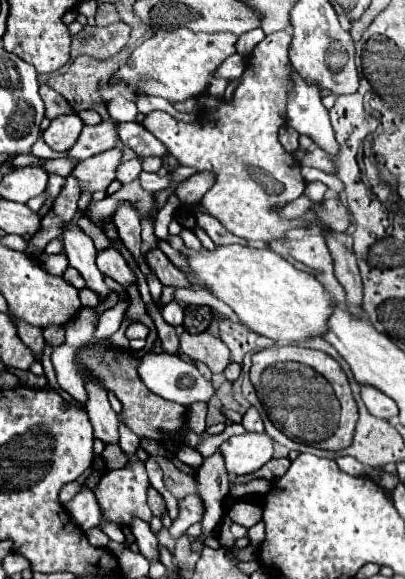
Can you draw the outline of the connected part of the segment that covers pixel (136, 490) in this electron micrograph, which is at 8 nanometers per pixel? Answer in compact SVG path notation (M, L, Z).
M120 423L120 449L126 453L128 465L126 465L124 469L108 471L108 473L100 479L100 483L94 487L96 501L98 501L100 509L102 509L104 521L116 523L120 529L130 527L134 519L142 519L142 521L146 521L146 523L150 523L150 519L152 519L152 511L150 511L148 501L146 501L146 493L148 493L150 481L148 481L144 463L136 457L138 445L140 445L140 439L138 439L128 427L124 427L124 423Z

